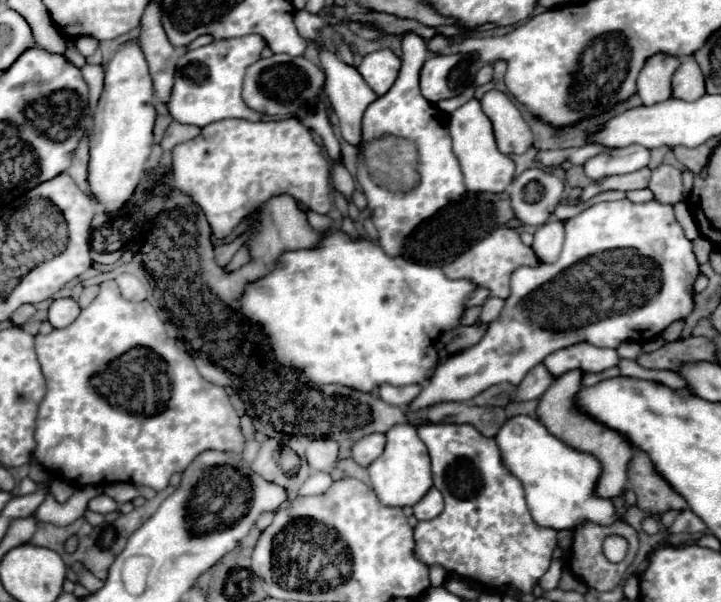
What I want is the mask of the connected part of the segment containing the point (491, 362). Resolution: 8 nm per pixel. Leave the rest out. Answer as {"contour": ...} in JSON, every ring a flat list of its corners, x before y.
{"contour":[[629,199,593,205,565,221,565,243,559,261,539,263,537,267,519,267,513,273,511,295,505,301,499,319,489,325,477,345,455,353,441,363,407,411,431,407,441,401,469,401,499,383,519,385,525,373,539,365,549,353,581,341,601,347,617,347,623,341,651,341,669,323,685,319,691,313,693,281,697,275,699,265,691,241,675,221,671,205,655,201,633,203]]}

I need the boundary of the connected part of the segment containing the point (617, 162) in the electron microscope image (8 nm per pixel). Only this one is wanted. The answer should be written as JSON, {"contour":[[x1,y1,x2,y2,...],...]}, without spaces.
{"contour":[[629,145,587,159,583,163,583,173,591,181,601,181,609,175,623,175,629,171,633,173,637,169,647,167,647,163,649,163,649,149,641,145]]}

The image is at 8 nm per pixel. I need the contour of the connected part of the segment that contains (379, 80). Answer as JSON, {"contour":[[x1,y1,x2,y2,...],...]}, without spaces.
{"contour":[[391,49,369,53,363,57,363,63,359,65,361,77,377,95,385,95,391,89,399,69,401,69,401,59]]}

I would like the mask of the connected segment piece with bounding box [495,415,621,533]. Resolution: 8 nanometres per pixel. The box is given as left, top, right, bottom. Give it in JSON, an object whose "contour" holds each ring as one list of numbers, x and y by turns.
{"contour":[[517,415,499,429,495,439,507,469,525,487,527,505,537,525,555,531,577,533,585,521,609,525,609,521,617,521,617,517,621,517,611,499,603,499,595,494,601,474,599,461,589,453,573,453,573,449,557,441,557,437,549,437,541,421,529,415]]}

